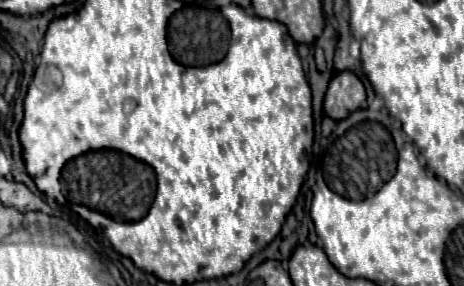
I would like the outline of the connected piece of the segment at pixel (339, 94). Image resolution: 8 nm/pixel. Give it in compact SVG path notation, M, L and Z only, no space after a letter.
M344 70L330 80L324 96L324 112L330 118L342 120L350 112L362 108L364 104L366 104L366 90L354 72Z

